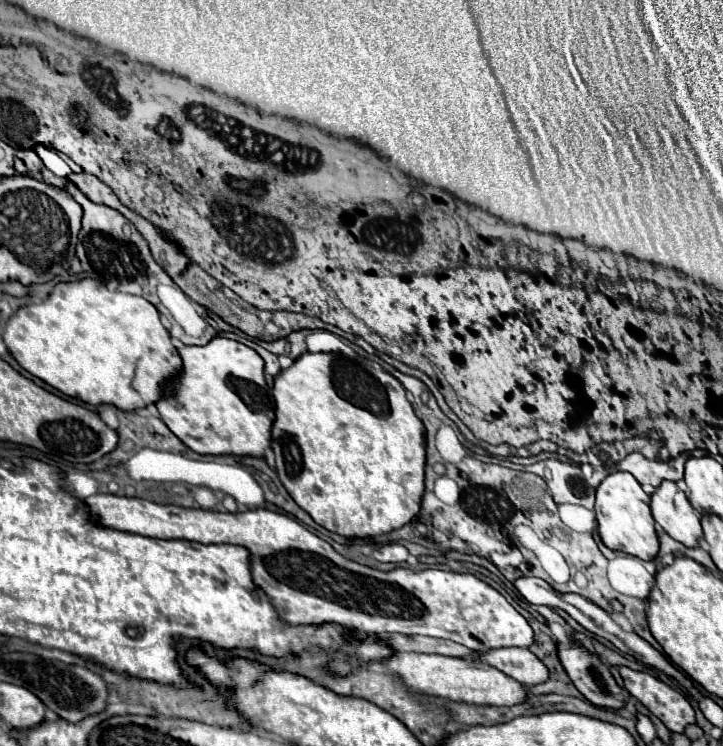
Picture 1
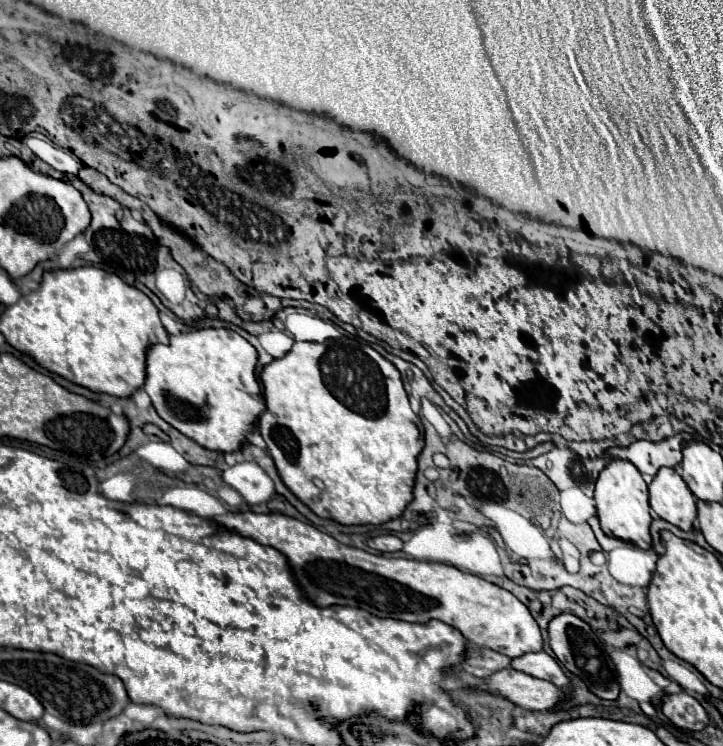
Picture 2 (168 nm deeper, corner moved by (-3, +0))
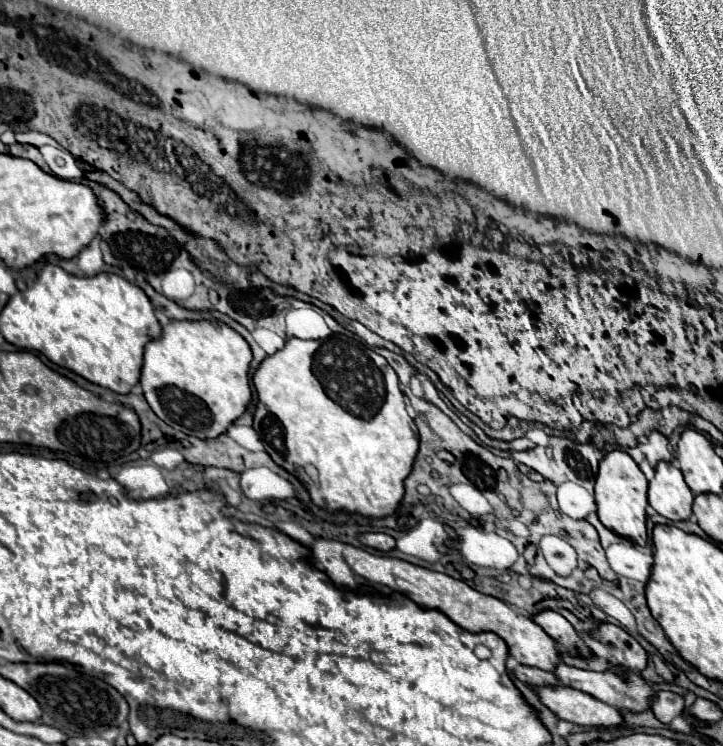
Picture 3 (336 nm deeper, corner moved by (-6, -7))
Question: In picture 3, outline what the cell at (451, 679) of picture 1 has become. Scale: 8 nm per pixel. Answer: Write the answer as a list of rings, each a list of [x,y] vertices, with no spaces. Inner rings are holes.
[[[545,686],[535,690],[541,702],[549,706],[561,720],[581,726],[603,726],[603,728],[617,728],[625,724],[621,710],[581,690],[571,690],[567,686]]]

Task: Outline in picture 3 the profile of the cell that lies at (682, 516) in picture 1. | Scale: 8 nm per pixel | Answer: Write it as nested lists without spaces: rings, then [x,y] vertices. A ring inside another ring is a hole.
[[[659,462],[655,476],[649,480],[649,504],[671,522],[691,516],[693,492],[683,480],[683,474],[671,462]]]

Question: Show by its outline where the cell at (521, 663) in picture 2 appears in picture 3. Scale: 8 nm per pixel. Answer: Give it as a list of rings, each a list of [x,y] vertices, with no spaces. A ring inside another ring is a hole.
[[[559,664],[553,670],[563,686],[569,688],[577,688],[583,690],[587,694],[591,694],[593,698],[611,704],[619,710],[629,710],[629,712],[645,712],[651,708],[653,698],[655,698],[655,690],[651,688],[651,684],[647,684],[639,674],[635,672],[619,672],[619,670],[603,670],[603,672],[593,672],[593,670],[583,670],[583,668],[573,668],[567,664]]]

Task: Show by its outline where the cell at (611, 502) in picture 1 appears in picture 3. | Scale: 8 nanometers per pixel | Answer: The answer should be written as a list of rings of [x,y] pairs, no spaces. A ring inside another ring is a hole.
[[[625,450],[607,452],[599,462],[599,472],[595,478],[595,502],[597,502],[597,516],[605,528],[637,542],[639,546],[647,544],[647,528],[645,528],[647,478]]]

